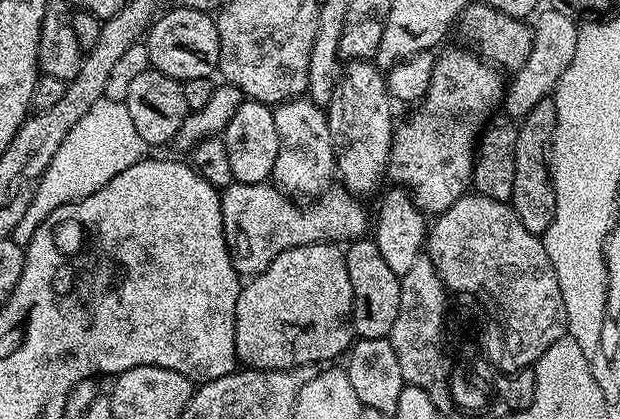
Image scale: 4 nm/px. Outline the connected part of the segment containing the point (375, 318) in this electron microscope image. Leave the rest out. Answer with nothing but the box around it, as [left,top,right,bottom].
[345,238,400,338]

